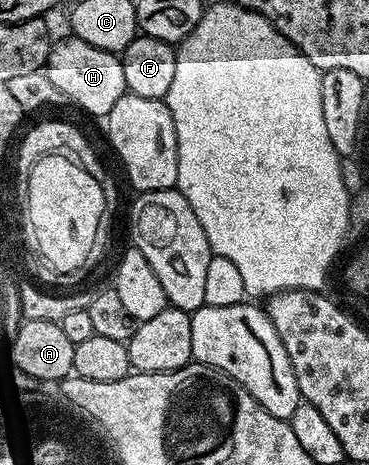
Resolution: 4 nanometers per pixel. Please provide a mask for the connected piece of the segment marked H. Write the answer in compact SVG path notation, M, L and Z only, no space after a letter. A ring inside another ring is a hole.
M70 35L67 38L67 41L55 40L51 44L45 75L53 87L65 95L67 102L75 101L84 112L98 119L105 118L112 107L116 107L116 99L127 92L121 60L108 51L100 51L100 47L92 47L92 43L84 43L79 37Z

